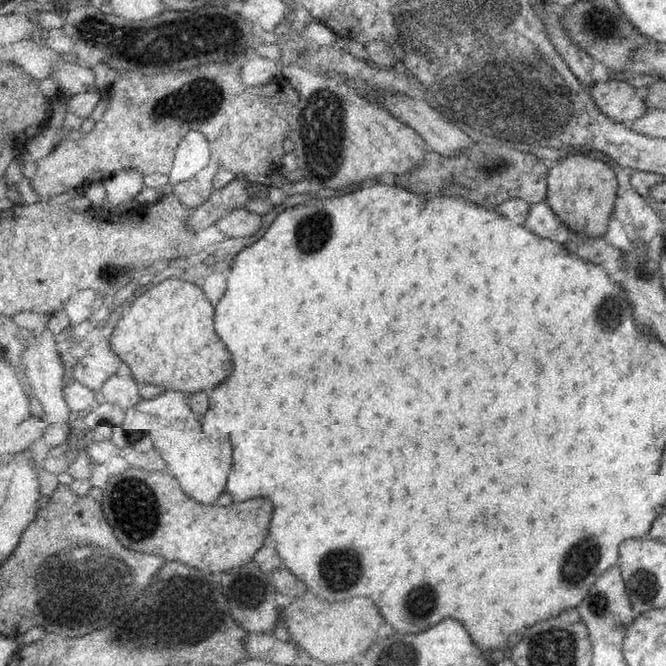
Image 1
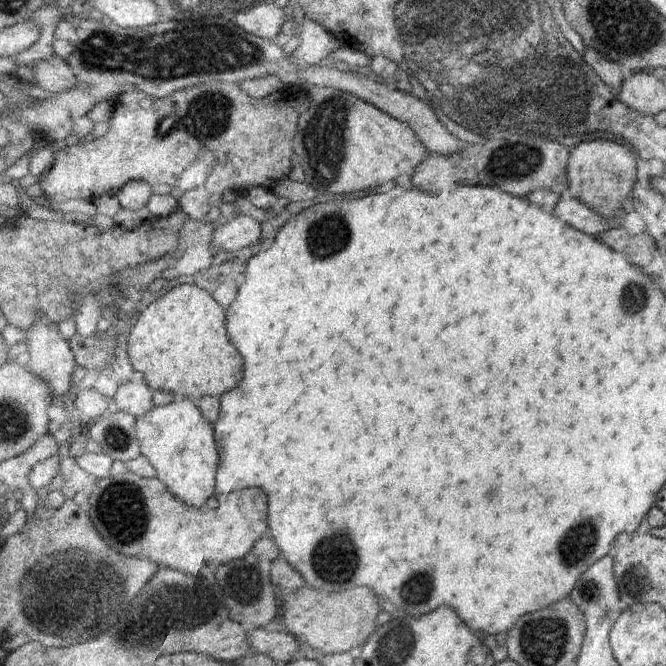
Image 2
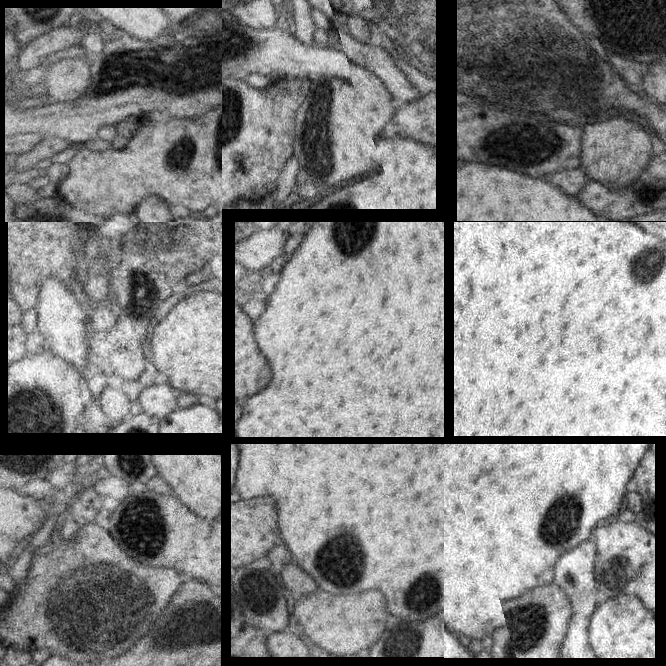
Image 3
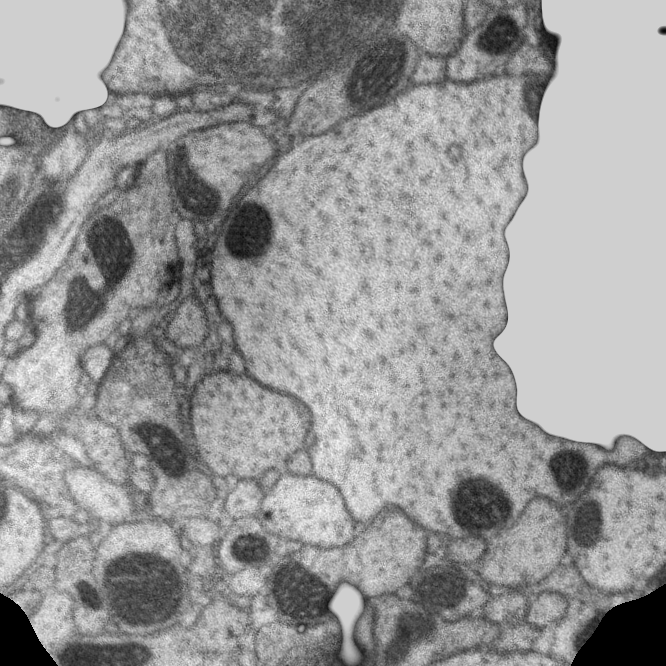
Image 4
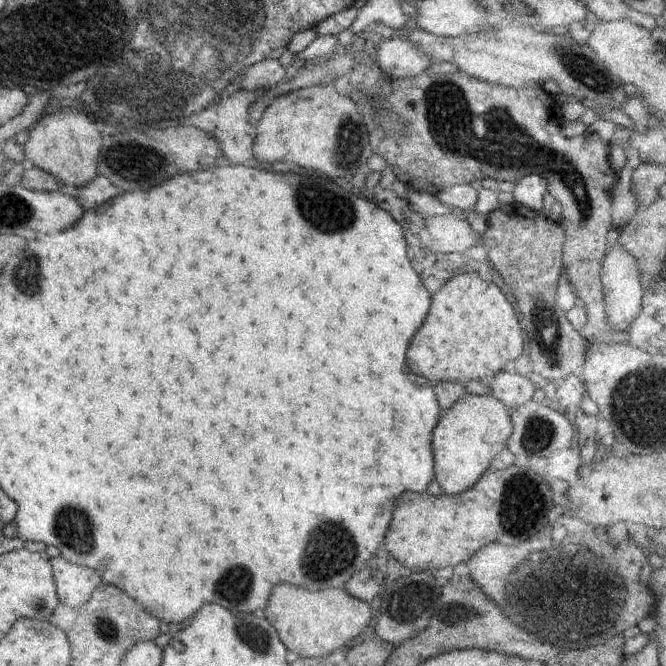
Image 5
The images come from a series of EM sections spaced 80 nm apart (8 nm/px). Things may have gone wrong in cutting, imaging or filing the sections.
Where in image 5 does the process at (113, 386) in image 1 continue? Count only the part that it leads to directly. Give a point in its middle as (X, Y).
(512, 389)

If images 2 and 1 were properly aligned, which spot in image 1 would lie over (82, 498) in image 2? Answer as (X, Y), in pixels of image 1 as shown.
(101, 491)

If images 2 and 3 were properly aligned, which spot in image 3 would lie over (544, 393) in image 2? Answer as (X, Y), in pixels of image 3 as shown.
(545, 372)

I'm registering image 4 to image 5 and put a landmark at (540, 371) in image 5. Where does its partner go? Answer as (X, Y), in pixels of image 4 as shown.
(212, 498)

